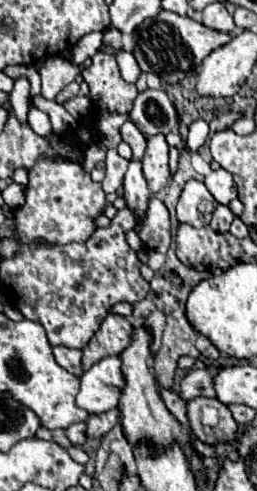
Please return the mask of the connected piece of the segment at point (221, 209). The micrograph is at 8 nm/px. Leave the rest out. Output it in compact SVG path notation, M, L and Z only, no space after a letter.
M216 205L214 215L212 215L212 221L210 221L210 227L216 233L226 233L230 229L232 221L234 221L234 213L228 207L224 207L224 205Z

